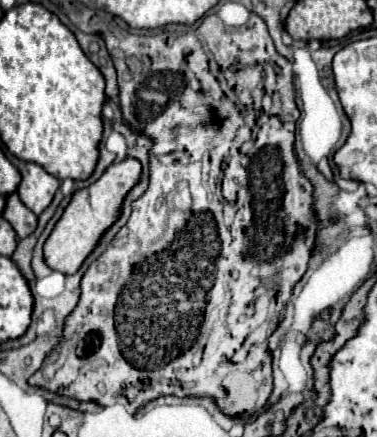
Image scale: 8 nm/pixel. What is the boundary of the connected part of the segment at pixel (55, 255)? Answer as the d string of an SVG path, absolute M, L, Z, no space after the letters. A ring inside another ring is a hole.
M125 158L121 162L111 164L99 180L89 184L87 188L75 190L71 202L65 206L61 218L53 226L49 238L43 244L43 258L51 270L63 274L75 274L81 262L91 254L95 244L99 242L101 234L117 220L125 194L137 184L141 176L141 164L133 158Z

